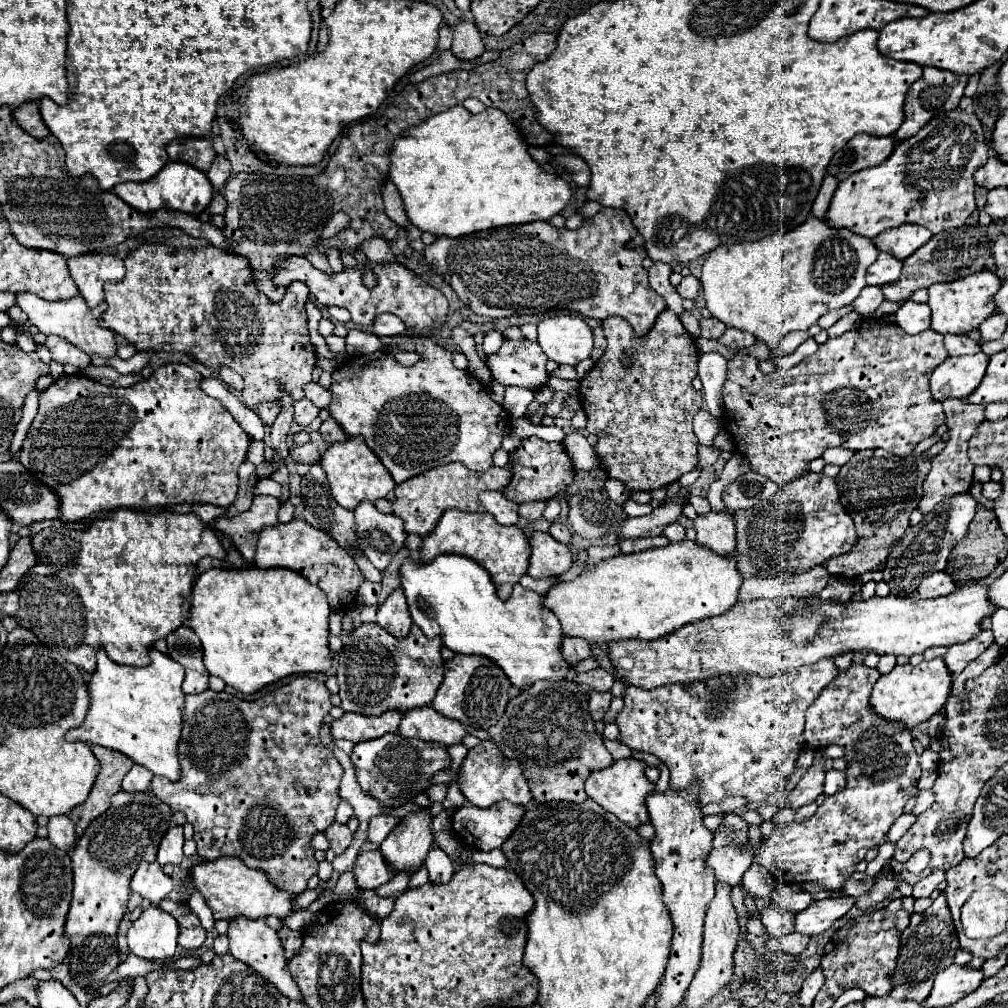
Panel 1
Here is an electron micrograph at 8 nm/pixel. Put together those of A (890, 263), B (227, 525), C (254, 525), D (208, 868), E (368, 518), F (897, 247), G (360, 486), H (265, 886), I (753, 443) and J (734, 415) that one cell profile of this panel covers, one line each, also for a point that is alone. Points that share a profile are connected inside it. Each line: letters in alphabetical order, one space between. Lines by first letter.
A
B C
D H
E
F
G
I J

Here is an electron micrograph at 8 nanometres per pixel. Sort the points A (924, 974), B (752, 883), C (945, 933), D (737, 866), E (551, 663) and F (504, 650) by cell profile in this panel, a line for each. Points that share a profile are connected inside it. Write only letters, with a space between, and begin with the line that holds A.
A C
B
D
E F

